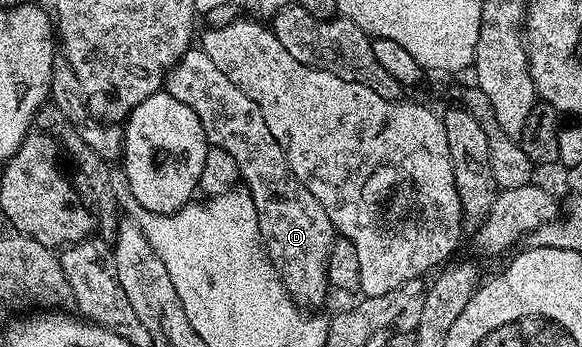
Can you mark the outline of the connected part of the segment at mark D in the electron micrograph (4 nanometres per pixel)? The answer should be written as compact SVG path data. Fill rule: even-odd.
M199 47L189 48L165 74L163 89L199 115L205 140L212 148L227 151L227 155L235 159L240 180L255 203L261 243L289 298L303 311L320 310L317 308L331 294L327 259L331 255L335 230L327 211L323 211L323 203L319 203L291 171L283 147L279 147L267 127L267 119L263 119L263 111L259 111Z

